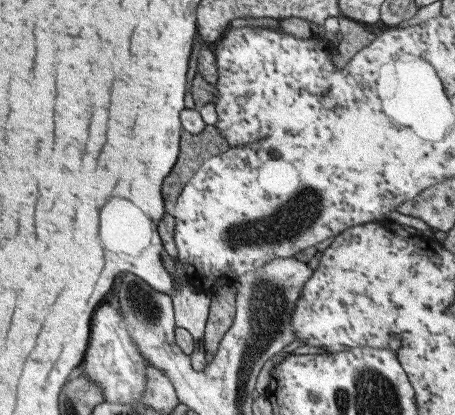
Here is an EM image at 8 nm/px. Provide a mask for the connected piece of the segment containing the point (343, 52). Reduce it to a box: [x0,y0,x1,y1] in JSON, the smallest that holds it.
[332,16,375,68]

